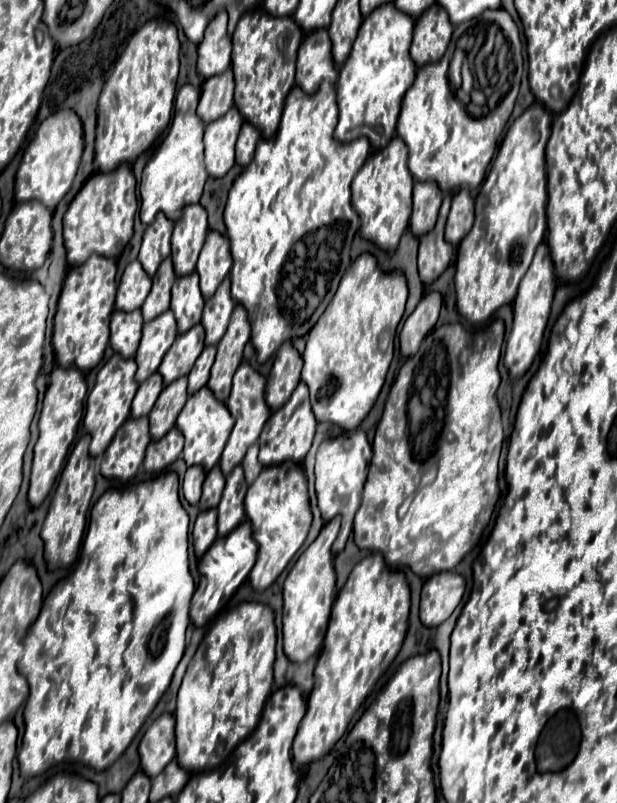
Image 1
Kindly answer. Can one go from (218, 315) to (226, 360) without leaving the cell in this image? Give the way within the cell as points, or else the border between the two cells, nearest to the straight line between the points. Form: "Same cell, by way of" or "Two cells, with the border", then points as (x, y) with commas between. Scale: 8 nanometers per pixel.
Two cells, with the border (216, 347), (217, 344), (221, 341), (221, 338), (223, 338), (223, 336), (225, 335), (225, 332), (227, 331), (236, 304)

